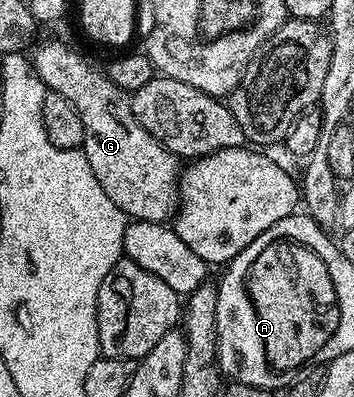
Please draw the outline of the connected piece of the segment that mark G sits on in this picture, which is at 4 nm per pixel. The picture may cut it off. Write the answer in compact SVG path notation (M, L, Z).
M48 39L45 43L38 43L35 44L36 52L30 55L31 67L48 91L66 97L66 101L74 105L84 130L84 156L86 161L90 161L90 169L94 169L94 177L98 177L98 185L106 189L106 197L110 197L110 201L114 201L114 205L118 205L118 209L122 209L122 213L127 215L129 220L167 224L180 206L181 160L173 151L167 151L152 136L152 132L140 124L138 117L134 117L129 92L114 85L114 81L110 81L103 70L95 71L90 64L84 63L83 57L74 48L67 47L60 39Z

